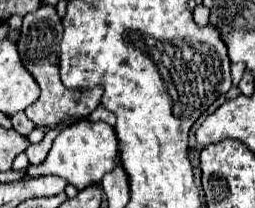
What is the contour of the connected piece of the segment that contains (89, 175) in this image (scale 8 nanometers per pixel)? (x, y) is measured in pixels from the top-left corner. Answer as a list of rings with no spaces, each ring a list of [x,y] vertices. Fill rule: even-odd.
[[[78,120],[76,124],[66,126],[56,136],[46,162],[40,166],[29,165],[25,176],[38,177],[56,174],[56,176],[62,176],[72,186],[76,186],[78,190],[84,190],[100,182],[106,172],[114,170],[114,166],[116,166],[116,136],[112,132],[112,126],[102,124],[102,122],[92,124],[90,120]]]

